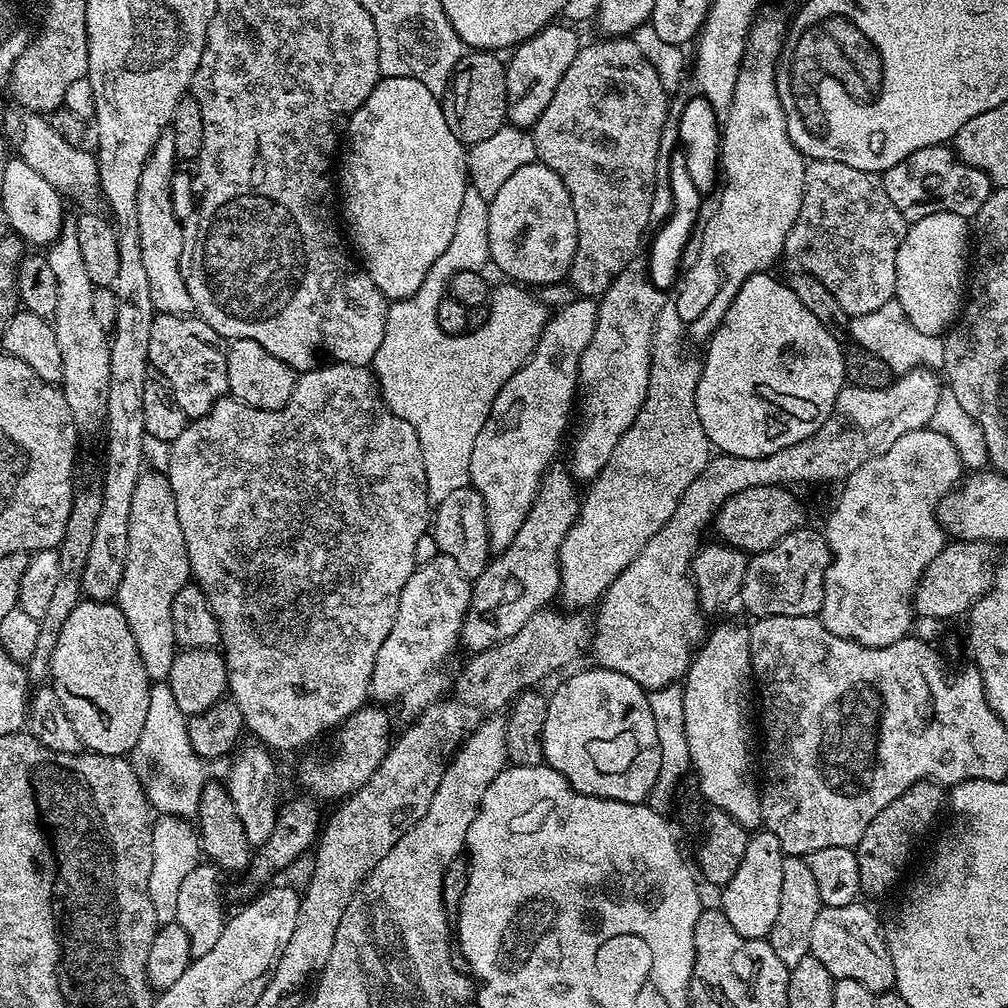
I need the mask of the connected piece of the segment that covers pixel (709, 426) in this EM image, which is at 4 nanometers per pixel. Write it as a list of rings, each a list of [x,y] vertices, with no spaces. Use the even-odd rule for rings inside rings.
[[[759,272],[738,290],[734,302],[726,310],[721,318],[720,325],[712,333],[707,341],[708,353],[703,353],[700,365],[700,381],[696,387],[696,409],[698,418],[702,422],[702,430],[706,430],[706,438],[709,445],[717,453],[725,456],[737,456],[738,458],[758,458],[770,454],[778,454],[778,450],[786,450],[786,446],[794,446],[794,442],[802,442],[802,438],[810,438],[830,418],[830,414],[836,405],[838,394],[846,386],[844,374],[844,348],[836,341],[837,333],[827,324],[823,324],[799,301],[798,295],[782,279],[775,280],[768,272]]]

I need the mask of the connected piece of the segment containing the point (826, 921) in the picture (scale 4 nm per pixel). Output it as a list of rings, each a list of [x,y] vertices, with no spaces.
[[[857,902],[850,906],[821,907],[814,931],[810,934],[810,954],[830,970],[834,979],[854,978],[862,982],[873,994],[887,992],[896,983],[894,962],[890,962],[890,950],[885,929],[880,920],[864,905]]]

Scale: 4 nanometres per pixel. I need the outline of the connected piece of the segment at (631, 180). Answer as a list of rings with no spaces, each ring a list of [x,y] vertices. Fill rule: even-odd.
[[[600,38],[597,44],[585,43],[581,47],[574,62],[570,62],[566,74],[562,74],[562,82],[558,82],[558,90],[554,90],[554,98],[550,98],[550,106],[546,106],[546,110],[542,110],[542,118],[538,118],[538,122],[530,129],[536,147],[536,160],[550,170],[554,170],[554,174],[558,174],[562,178],[562,182],[570,194],[570,202],[574,206],[576,221],[580,223],[578,242],[574,250],[574,262],[570,266],[567,279],[572,280],[573,286],[580,291],[577,293],[581,297],[599,298],[603,296],[606,290],[610,290],[614,278],[618,278],[618,274],[622,274],[622,270],[626,270],[626,266],[631,260],[637,259],[639,252],[636,251],[639,250],[640,243],[644,240],[644,232],[649,231],[650,206],[654,194],[654,166],[658,162],[658,142],[662,138],[664,123],[670,111],[668,98],[670,98],[670,92],[663,88],[654,66],[646,60],[645,55],[635,45],[632,38]]]

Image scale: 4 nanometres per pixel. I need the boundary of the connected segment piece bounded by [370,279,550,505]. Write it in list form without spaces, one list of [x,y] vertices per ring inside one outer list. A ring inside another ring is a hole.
[[[431,279],[422,282],[422,286],[405,300],[389,303],[386,314],[386,330],[382,334],[382,346],[374,354],[371,369],[380,384],[380,396],[386,406],[398,418],[414,426],[418,442],[422,446],[422,458],[428,483],[428,499],[433,505],[440,504],[453,490],[462,490],[470,484],[470,453],[474,450],[474,438],[498,398],[498,390],[520,367],[532,357],[534,346],[542,334],[550,315],[540,300],[531,296],[527,287],[516,282],[504,282],[500,289],[490,296],[491,308],[486,326],[473,332],[463,332],[461,336],[448,336],[438,326],[438,302],[441,293],[432,292]]]

